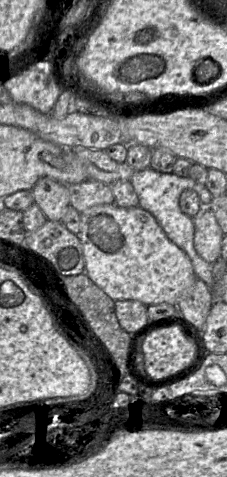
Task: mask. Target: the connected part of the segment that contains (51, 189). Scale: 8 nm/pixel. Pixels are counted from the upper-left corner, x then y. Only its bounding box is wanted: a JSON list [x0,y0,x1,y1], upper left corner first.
[31,177,70,220]

